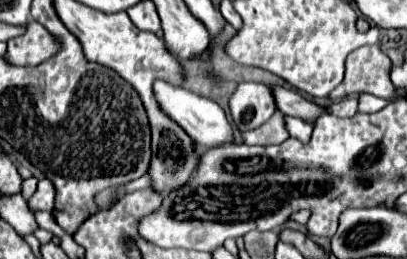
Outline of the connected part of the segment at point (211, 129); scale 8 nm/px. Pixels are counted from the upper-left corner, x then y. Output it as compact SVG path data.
M154 81L152 85L152 91L154 91L154 97L156 97L156 103L158 107L172 119L176 121L200 147L204 149L210 149L210 147L216 147L218 143L226 143L226 141L232 141L232 125L228 123L222 107L206 97L200 97L184 87L176 87L168 81Z

